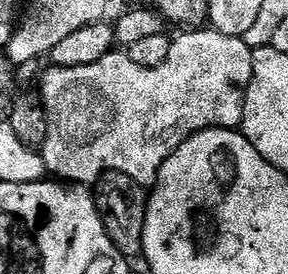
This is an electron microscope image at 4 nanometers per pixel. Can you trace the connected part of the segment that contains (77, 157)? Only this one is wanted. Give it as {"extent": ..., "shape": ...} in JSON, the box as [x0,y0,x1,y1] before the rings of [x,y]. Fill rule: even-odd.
{"extent":[40,27,256,187],"shape":[[[198,27],[193,31],[183,33],[186,34],[179,41],[173,42],[169,60],[160,67],[140,67],[140,63],[132,63],[132,59],[125,52],[115,51],[88,67],[47,68],[47,73],[42,77],[40,96],[46,108],[50,110],[52,128],[50,140],[44,146],[44,156],[48,168],[55,178],[66,183],[73,183],[78,187],[90,187],[93,186],[93,181],[101,182],[107,173],[123,173],[136,179],[136,183],[153,187],[158,184],[158,173],[166,161],[194,134],[201,133],[203,129],[238,129],[247,120],[248,90],[256,77],[256,53],[250,50],[249,40],[224,35],[213,27]]]}

